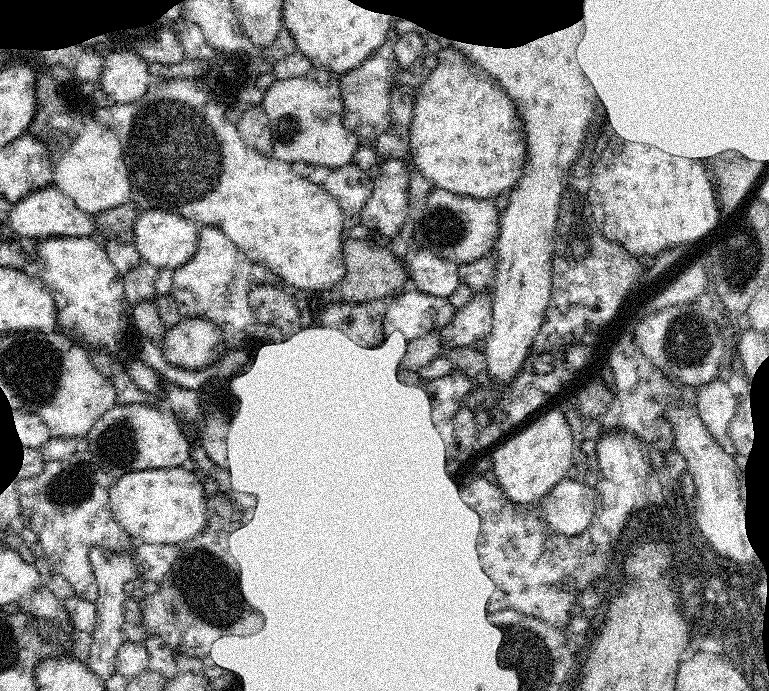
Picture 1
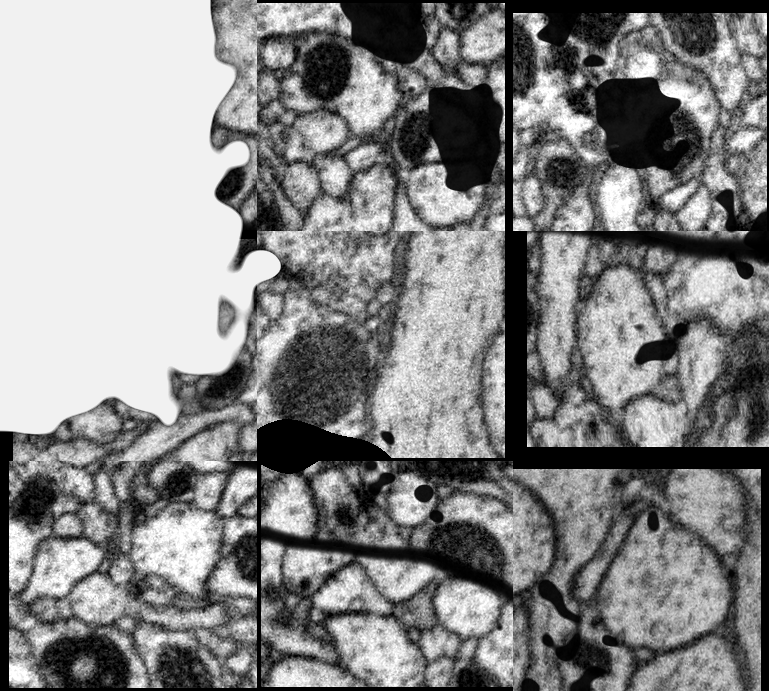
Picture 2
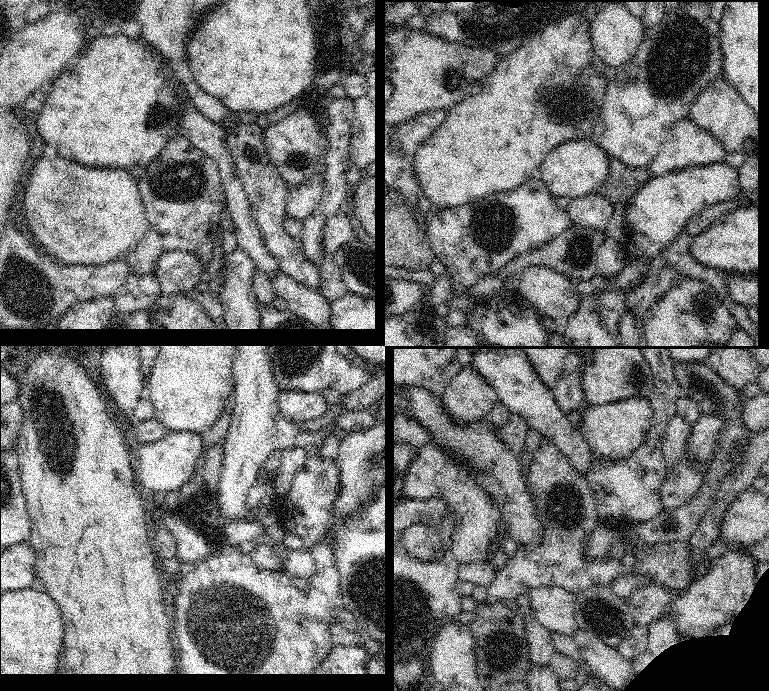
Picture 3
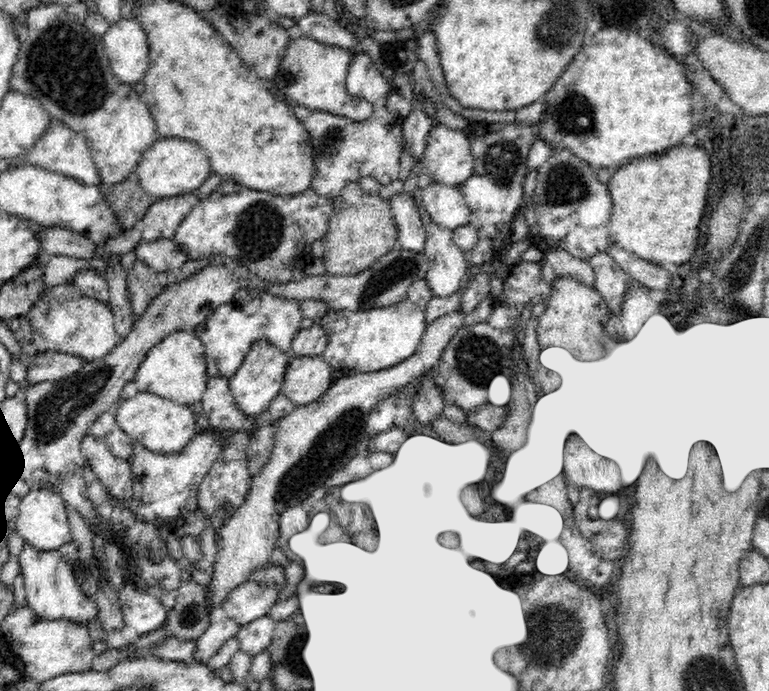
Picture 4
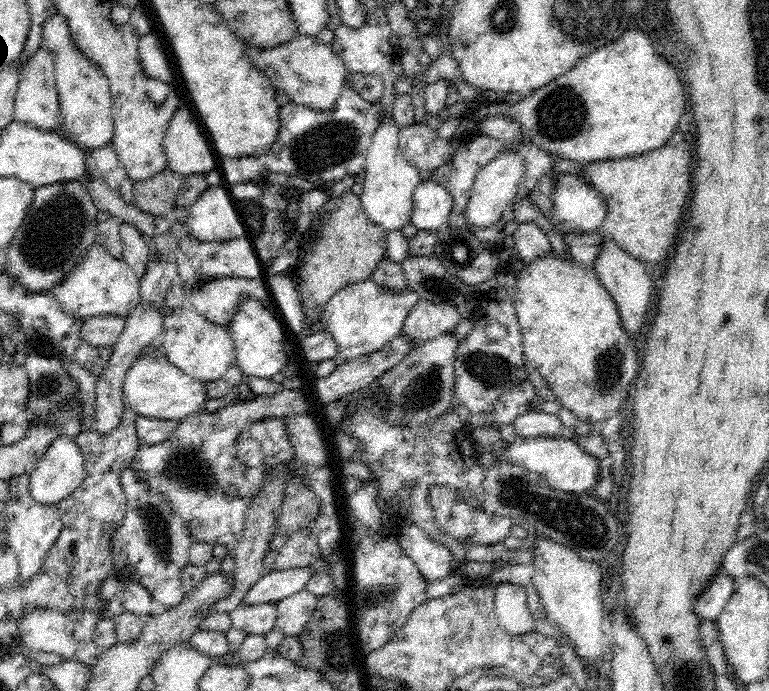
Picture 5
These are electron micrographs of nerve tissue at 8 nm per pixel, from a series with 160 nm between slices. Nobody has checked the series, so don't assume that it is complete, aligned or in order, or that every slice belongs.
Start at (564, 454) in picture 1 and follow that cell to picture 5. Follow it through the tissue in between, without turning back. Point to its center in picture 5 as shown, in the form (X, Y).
(574, 335)

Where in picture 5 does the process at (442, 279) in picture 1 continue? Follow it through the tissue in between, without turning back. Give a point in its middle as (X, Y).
(432, 205)

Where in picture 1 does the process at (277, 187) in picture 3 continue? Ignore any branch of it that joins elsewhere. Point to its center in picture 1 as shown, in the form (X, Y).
(477, 274)

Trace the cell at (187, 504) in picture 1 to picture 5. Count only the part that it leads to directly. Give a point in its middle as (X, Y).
(154, 388)

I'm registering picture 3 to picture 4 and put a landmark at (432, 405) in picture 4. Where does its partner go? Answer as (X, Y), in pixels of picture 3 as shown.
(339, 389)

